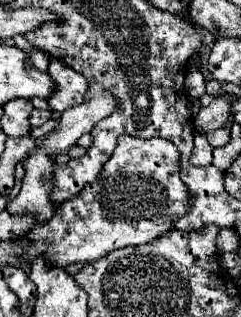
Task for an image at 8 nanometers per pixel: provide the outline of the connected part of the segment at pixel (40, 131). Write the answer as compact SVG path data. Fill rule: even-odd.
M48 119L44 125L34 127L30 133L32 133L34 139L42 139L42 137L46 137L48 133L52 133L52 129L56 129L56 123L58 123L58 119Z

